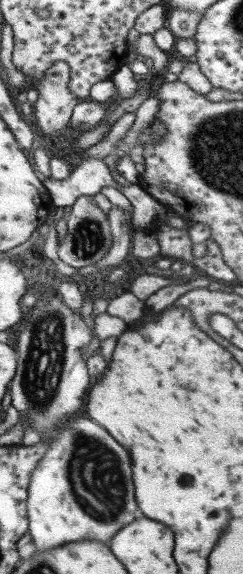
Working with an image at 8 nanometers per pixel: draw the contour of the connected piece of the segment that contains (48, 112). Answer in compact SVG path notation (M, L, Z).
M54 60L40 80L32 80L28 86L37 92L36 102L32 103L36 126L43 134L52 134L67 127L74 105L79 102L68 90L69 66Z

